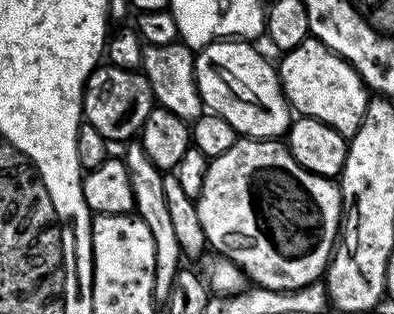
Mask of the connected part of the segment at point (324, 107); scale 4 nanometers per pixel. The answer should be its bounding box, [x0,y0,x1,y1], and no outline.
[278,38,370,134]

